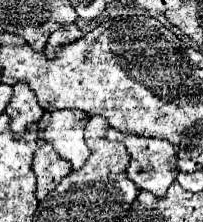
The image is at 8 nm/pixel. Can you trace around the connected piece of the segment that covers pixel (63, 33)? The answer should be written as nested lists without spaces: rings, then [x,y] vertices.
[[[75,23],[69,25],[69,29],[59,29],[57,33],[53,33],[53,37],[49,37],[49,45],[45,47],[45,53],[53,59],[53,57],[57,55],[57,49],[59,49],[61,45],[73,43],[73,41],[81,39],[81,35],[83,35],[83,31],[81,31]]]

